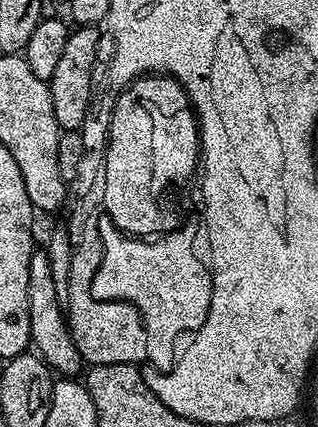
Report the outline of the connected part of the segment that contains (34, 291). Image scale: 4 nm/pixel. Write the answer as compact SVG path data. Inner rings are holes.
M43 251L32 253L29 263L29 331L34 352L43 358L48 369L67 379L78 378L84 372L85 362L71 338L65 305L57 299L57 287L49 271L49 259Z

